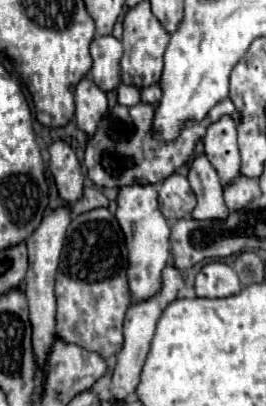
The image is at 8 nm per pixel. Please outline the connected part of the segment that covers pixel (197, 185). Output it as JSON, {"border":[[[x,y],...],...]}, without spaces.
{"border":[[[197,154],[189,162],[189,174],[187,180],[191,184],[191,190],[197,198],[197,206],[193,208],[195,220],[215,220],[215,218],[227,218],[229,210],[223,202],[223,186],[217,176],[217,170],[207,160],[205,154]]]}

